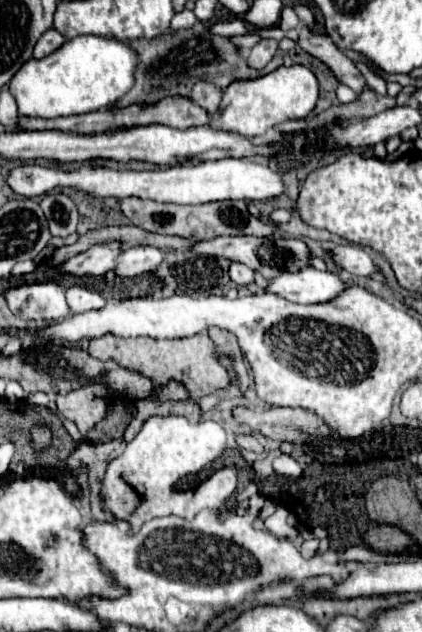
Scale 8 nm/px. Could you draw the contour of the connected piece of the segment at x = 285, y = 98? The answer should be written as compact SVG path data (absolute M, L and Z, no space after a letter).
M282 65L276 71L256 79L236 79L222 93L224 111L210 115L208 125L218 131L232 131L244 137L254 137L286 119L304 119L318 101L318 81L304 65Z

